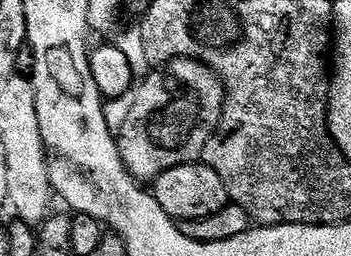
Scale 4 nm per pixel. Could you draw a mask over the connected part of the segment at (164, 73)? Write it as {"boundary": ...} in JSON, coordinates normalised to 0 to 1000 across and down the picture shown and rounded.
{"boundary":[[[527,223],[490,230],[459,270],[430,273],[422,297],[379,344],[379,371],[382,387],[368,391],[373,422],[365,457],[356,461],[350,496],[330,516],[330,539],[353,645],[396,707],[436,707],[462,672],[573,609],[593,551],[621,508],[621,480],[632,465],[632,414],[644,402],[644,355],[632,344],[624,293],[590,246]]]}

